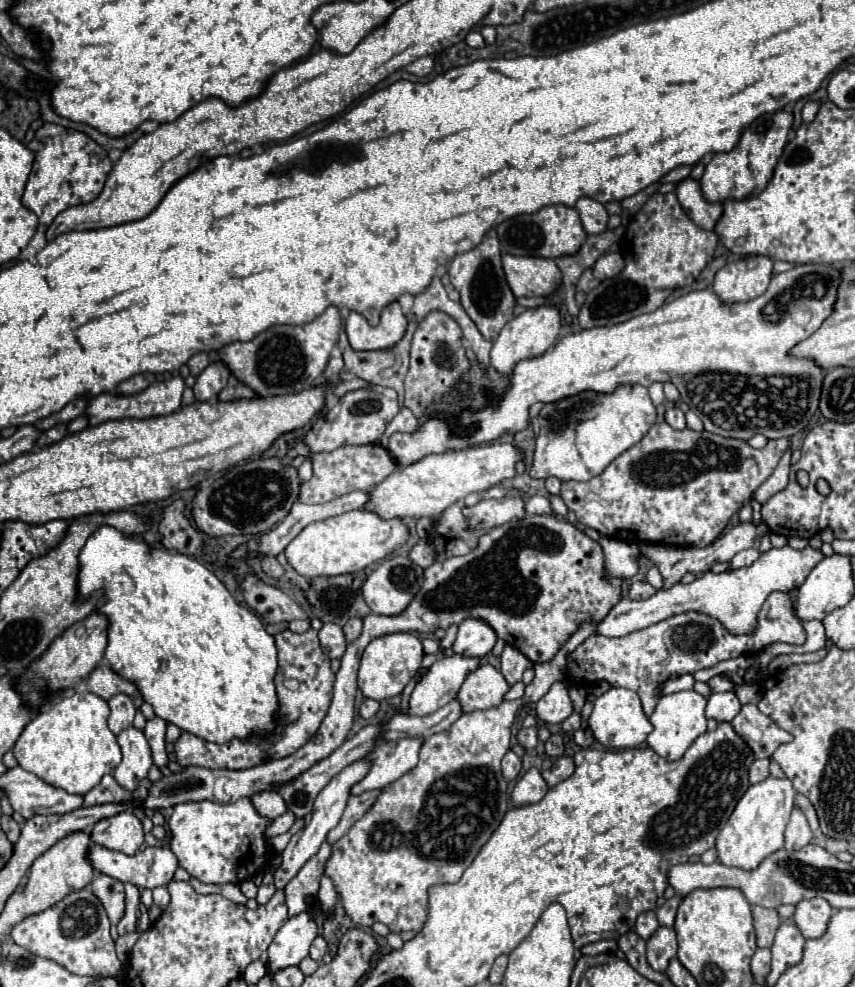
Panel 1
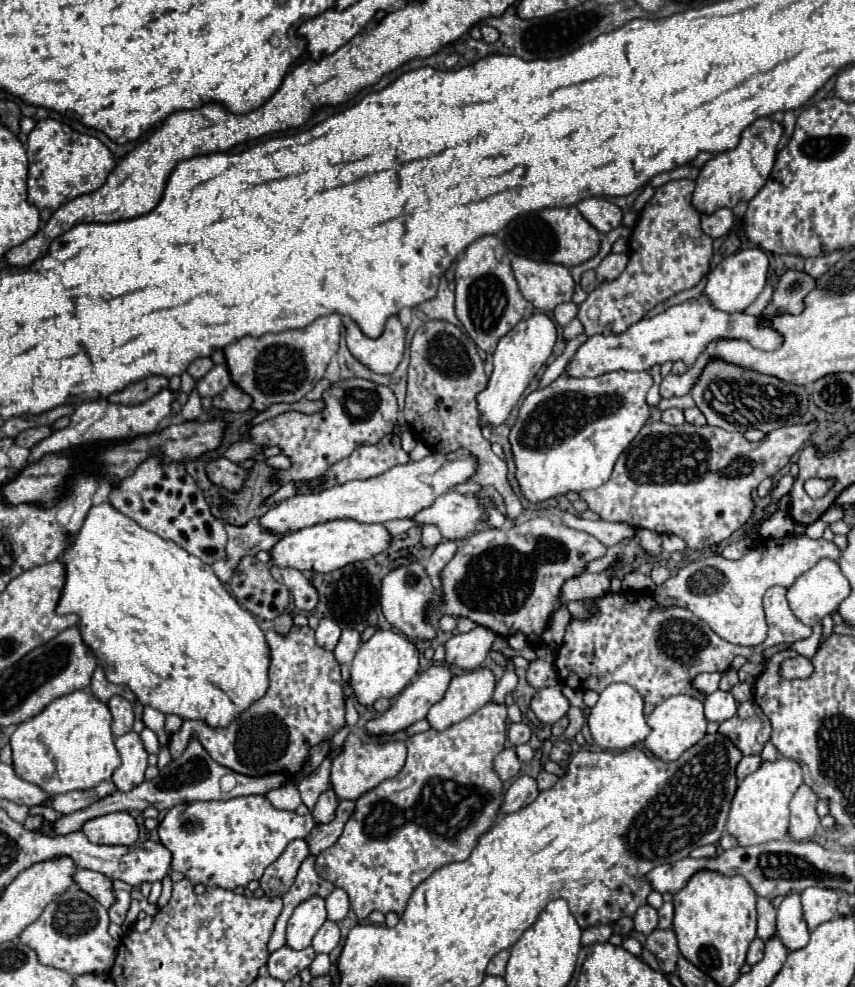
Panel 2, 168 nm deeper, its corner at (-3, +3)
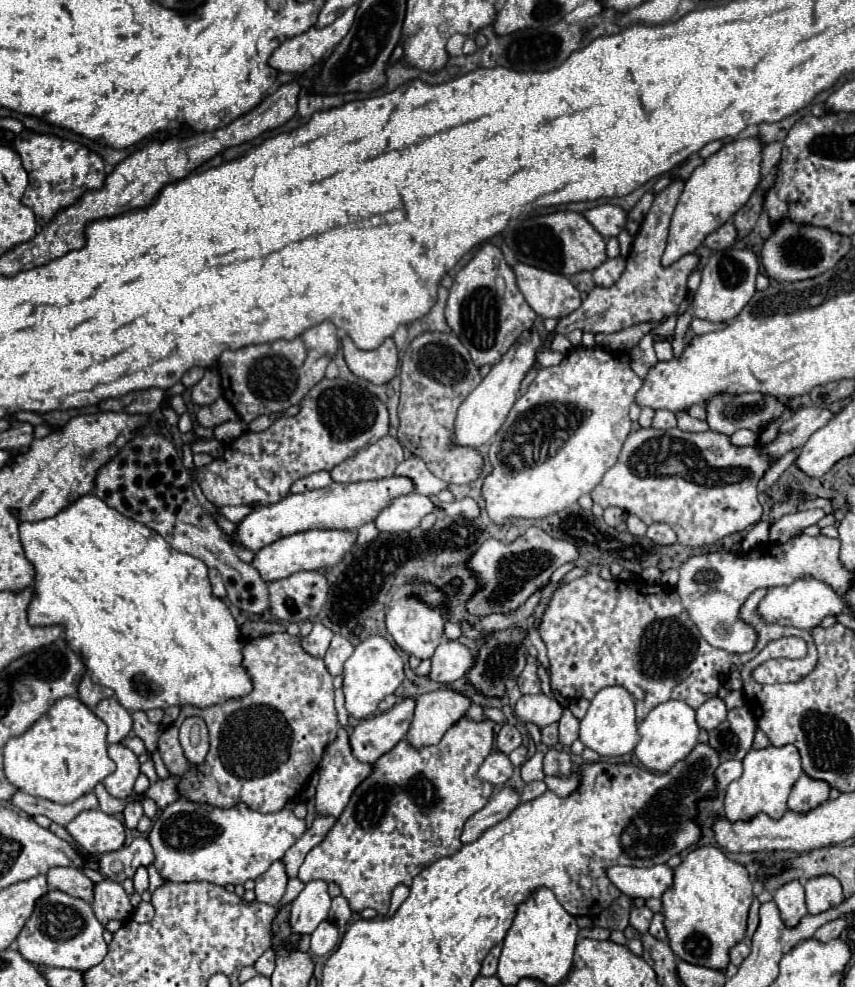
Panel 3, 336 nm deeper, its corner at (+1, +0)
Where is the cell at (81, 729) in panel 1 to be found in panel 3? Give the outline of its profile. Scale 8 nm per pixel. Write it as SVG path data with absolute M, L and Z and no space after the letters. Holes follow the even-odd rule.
M59 698L25 734L13 736L3 746L3 758L5 758L5 776L7 780L21 792L27 792L31 796L39 796L57 804L71 804L79 796L85 796L91 792L99 782L105 780L111 772L115 772L115 762L107 756L107 726L103 720L99 720L79 698Z

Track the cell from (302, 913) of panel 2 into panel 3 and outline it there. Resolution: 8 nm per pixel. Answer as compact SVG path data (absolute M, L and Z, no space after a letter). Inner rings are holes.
M313 880L305 884L303 892L289 906L289 928L293 934L311 934L325 918L331 906L331 896L327 894L327 882Z

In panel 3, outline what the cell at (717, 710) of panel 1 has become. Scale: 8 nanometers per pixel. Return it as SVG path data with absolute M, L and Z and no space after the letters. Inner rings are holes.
M711 698L697 708L697 724L707 732L717 728L725 718L727 718L727 706L721 698Z

